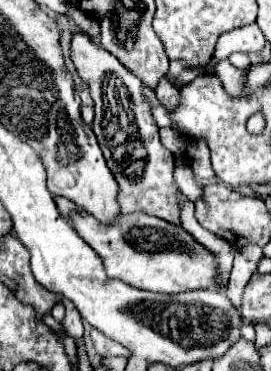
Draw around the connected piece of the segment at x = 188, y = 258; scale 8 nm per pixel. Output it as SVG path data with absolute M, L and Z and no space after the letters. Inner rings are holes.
M82 210L72 214L72 222L74 230L102 258L110 278L120 278L138 290L152 290L160 294L180 294L196 288L220 290L216 282L218 258L186 230L176 228L176 224L168 224L166 220L144 212L134 212L122 214L114 224L106 226Z

